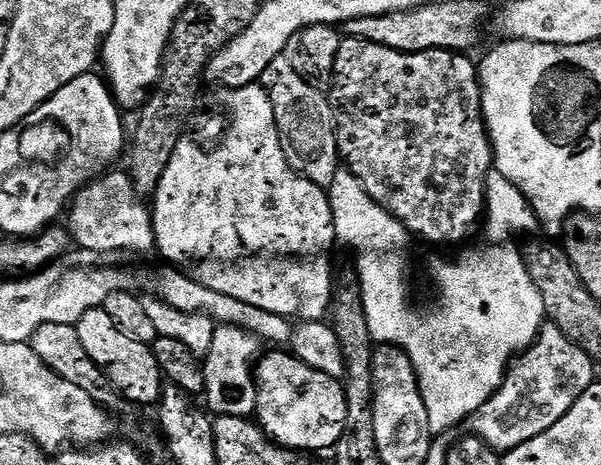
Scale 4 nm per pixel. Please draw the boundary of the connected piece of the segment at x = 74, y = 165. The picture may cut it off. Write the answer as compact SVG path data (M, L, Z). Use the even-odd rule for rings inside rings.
M90 71L67 83L29 116L30 126L45 124L50 128L65 125L65 129L69 129L69 153L65 153L65 161L61 161L57 169L33 169L33 177L29 177L29 185L33 185L33 188L52 189L57 195L76 194L78 189L102 176L112 166L109 164L120 155L125 143L127 145L122 110L108 84L95 74ZM53 117L57 117L57 121L53 121Z

